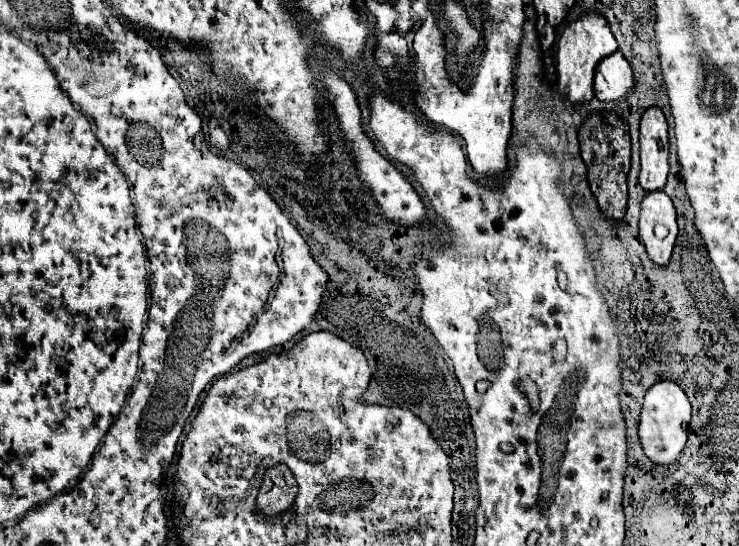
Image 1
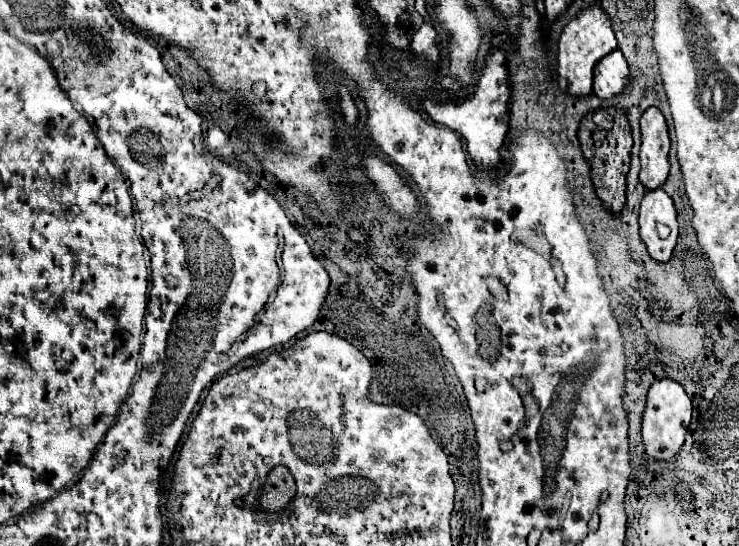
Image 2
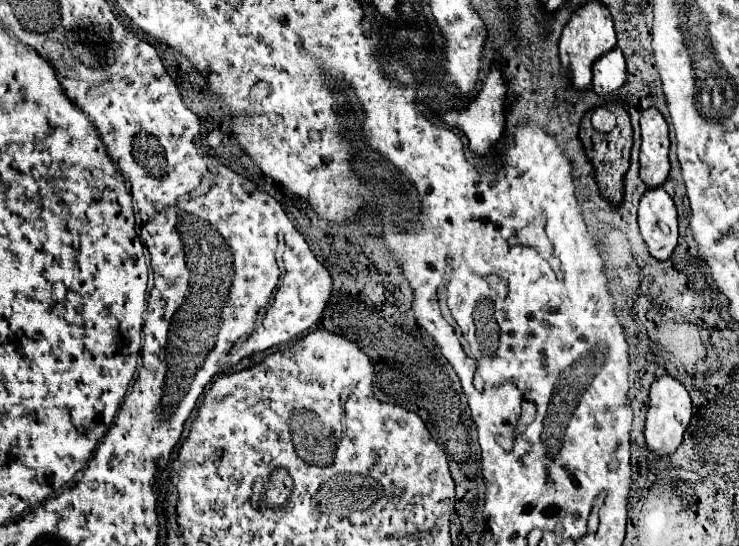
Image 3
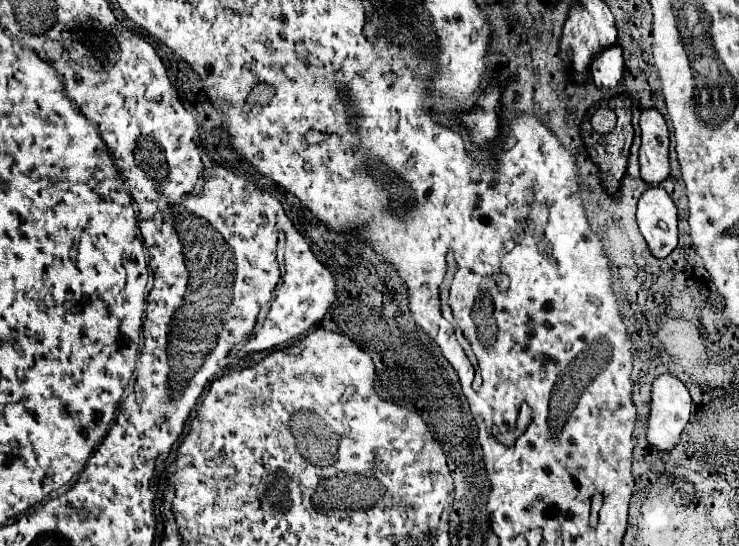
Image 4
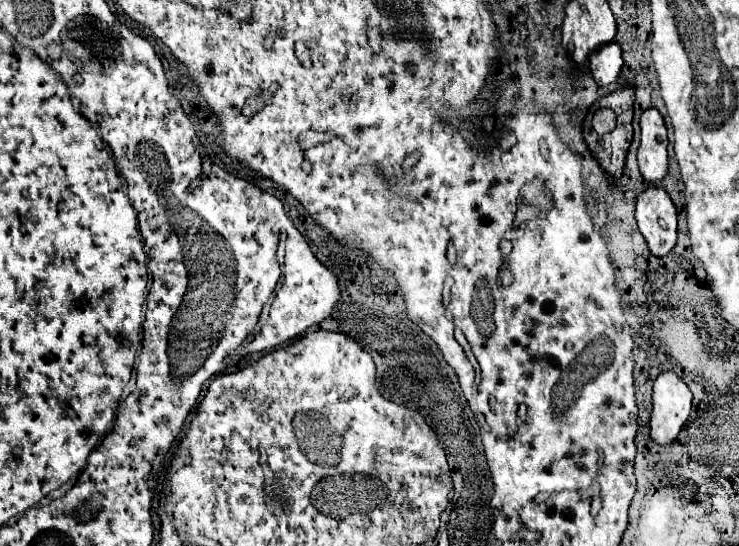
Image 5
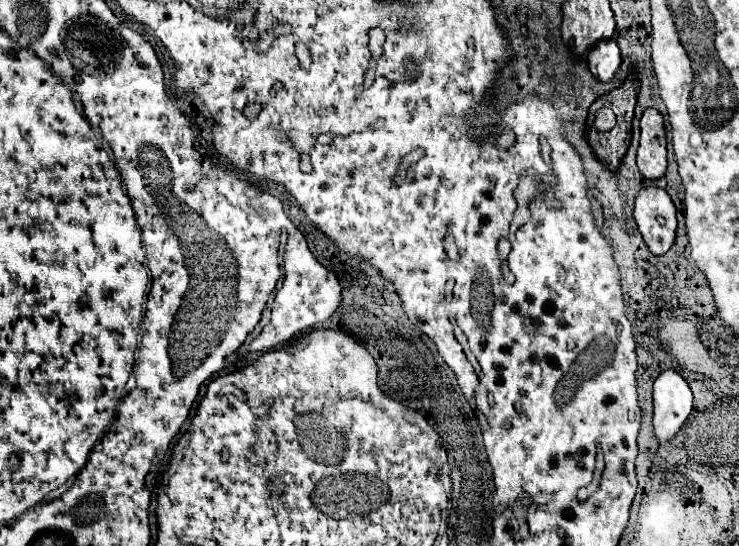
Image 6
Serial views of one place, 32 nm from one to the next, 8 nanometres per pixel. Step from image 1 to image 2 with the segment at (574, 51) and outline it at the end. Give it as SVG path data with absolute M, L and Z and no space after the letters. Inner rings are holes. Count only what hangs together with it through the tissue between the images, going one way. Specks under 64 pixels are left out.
M596 4L580 10L576 18L572 18L558 40L558 74L560 88L568 90L572 96L592 94L592 70L600 58L616 50L616 36L612 30L610 16Z

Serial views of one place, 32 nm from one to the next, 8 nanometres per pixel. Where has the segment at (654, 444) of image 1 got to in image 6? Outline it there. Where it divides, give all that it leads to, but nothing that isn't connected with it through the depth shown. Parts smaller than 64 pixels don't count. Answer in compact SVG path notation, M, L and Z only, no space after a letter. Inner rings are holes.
M666 370L654 380L654 432L658 440L676 436L692 412L692 390L676 370Z

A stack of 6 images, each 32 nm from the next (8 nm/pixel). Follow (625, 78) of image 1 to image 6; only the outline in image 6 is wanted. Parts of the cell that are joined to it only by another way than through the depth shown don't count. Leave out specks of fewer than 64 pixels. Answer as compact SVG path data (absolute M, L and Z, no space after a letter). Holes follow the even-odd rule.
M600 40L600 44L588 52L588 68L600 82L608 82L620 68L620 62L620 48L616 40Z

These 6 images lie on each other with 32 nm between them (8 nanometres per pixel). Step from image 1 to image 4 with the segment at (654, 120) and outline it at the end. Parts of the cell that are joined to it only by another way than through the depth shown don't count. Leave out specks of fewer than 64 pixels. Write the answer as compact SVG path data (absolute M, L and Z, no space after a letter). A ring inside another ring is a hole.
M656 108L644 110L640 116L642 146L640 146L640 176L646 184L658 186L666 180L668 166L668 128Z

